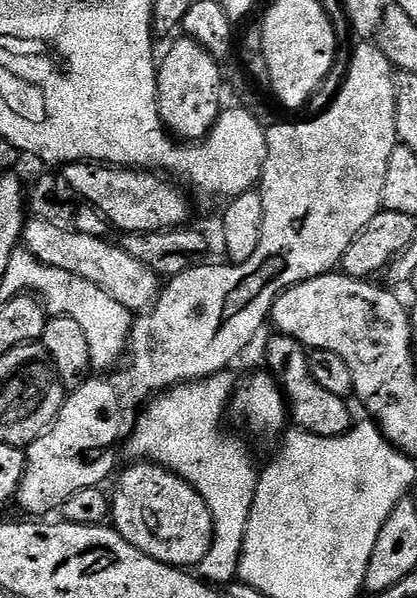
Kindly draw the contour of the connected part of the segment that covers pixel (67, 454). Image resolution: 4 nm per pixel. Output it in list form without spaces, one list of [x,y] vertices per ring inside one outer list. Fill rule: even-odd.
[[[359,41],[357,45],[358,47],[355,48],[354,55],[350,58],[350,71],[346,74],[346,83],[343,84],[342,91],[335,96],[334,103],[319,118],[314,118],[311,122],[282,122],[279,126],[273,127],[271,125],[267,129],[266,143],[268,144],[268,156],[264,160],[262,180],[260,183],[260,193],[264,200],[264,228],[260,232],[260,248],[256,248],[255,254],[249,260],[244,260],[243,262],[225,264],[226,266],[202,266],[203,264],[195,264],[189,270],[173,275],[167,281],[170,283],[167,286],[165,283],[161,287],[154,304],[133,319],[130,327],[130,341],[126,343],[126,354],[128,355],[128,359],[130,358],[130,366],[124,367],[123,370],[115,369],[109,376],[90,376],[77,383],[69,391],[66,403],[60,408],[60,412],[56,416],[56,420],[50,425],[49,430],[44,431],[25,451],[26,467],[24,468],[22,483],[18,485],[16,502],[19,502],[30,513],[27,515],[53,515],[50,513],[53,510],[55,513],[55,511],[61,508],[64,500],[68,500],[71,492],[77,492],[79,488],[88,488],[89,486],[102,486],[105,483],[105,478],[110,473],[112,473],[111,475],[115,473],[114,461],[117,460],[118,454],[114,451],[114,445],[118,441],[121,443],[129,435],[130,431],[134,429],[134,423],[136,421],[136,410],[134,414],[134,406],[139,405],[138,407],[141,407],[154,395],[157,395],[159,392],[165,392],[172,386],[177,386],[184,382],[195,382],[200,378],[206,378],[209,374],[219,374],[225,371],[229,367],[226,366],[229,362],[236,361],[249,348],[250,341],[261,332],[262,325],[267,325],[270,317],[270,309],[273,308],[274,302],[277,300],[279,294],[283,290],[287,290],[290,286],[295,286],[304,280],[312,280],[321,274],[331,273],[341,263],[344,252],[348,252],[348,244],[352,244],[352,240],[364,229],[368,224],[368,220],[375,218],[379,210],[382,209],[384,176],[388,172],[388,159],[392,156],[392,148],[400,145],[398,133],[396,132],[396,92],[394,91],[394,75],[396,71],[390,65],[390,61],[384,56],[384,52],[380,52],[380,48],[376,48],[371,42],[364,41]]]

